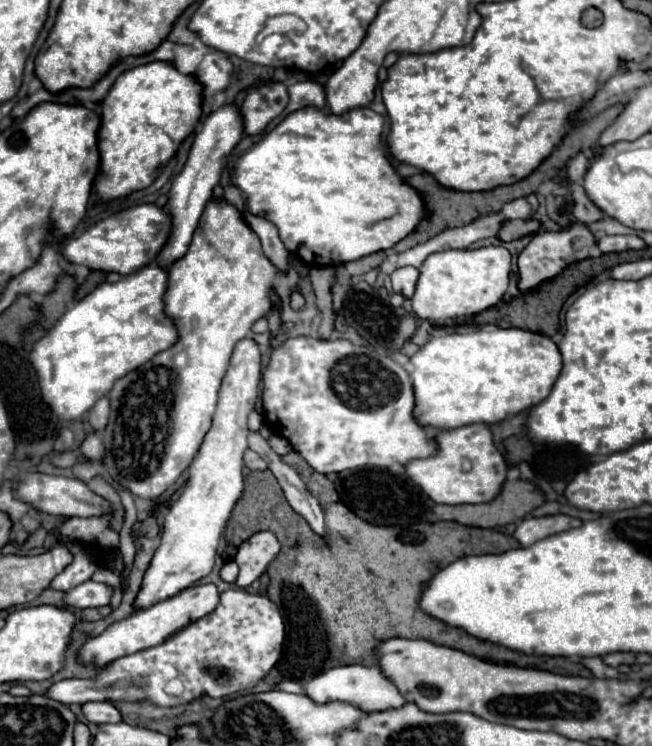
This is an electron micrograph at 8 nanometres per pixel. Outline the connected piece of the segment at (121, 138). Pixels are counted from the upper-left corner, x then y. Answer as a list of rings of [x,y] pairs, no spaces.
[[[162,61],[138,65],[116,79],[102,101],[100,171],[94,181],[98,201],[130,195],[156,181],[180,143],[196,129],[202,115],[202,91],[204,85],[194,75],[184,75]]]

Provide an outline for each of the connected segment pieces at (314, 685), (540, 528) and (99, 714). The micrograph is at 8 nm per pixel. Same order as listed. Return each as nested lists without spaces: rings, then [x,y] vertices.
[[[348,665],[348,667],[332,667],[328,671],[322,671],[320,675],[312,677],[310,681],[304,683],[304,695],[310,697],[314,703],[344,701],[366,713],[394,709],[394,707],[402,707],[406,703],[406,699],[400,695],[400,691],[394,687],[394,683],[390,683],[390,679],[386,679],[376,665],[374,667]]]
[[[550,515],[550,517],[526,517],[514,537],[520,541],[520,545],[536,543],[538,539],[544,539],[548,535],[556,535],[558,531],[568,531],[572,527],[578,527],[580,521],[568,515]]]
[[[86,703],[82,711],[84,711],[84,717],[96,725],[122,721],[122,713],[112,703]]]

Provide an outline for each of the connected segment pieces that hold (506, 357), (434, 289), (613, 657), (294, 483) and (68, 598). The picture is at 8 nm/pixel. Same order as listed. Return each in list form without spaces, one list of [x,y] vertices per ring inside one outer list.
[[[474,329],[468,333],[432,333],[426,345],[422,345],[410,357],[410,379],[414,387],[414,419],[422,427],[434,427],[438,431],[464,427],[470,423],[498,423],[508,415],[522,413],[534,403],[540,403],[550,393],[554,379],[562,369],[562,357],[556,343],[550,337],[514,329]]]
[[[502,245],[430,253],[420,267],[416,291],[412,295],[412,309],[418,315],[418,319],[430,321],[472,317],[502,301],[508,289],[508,275],[510,251]]]
[[[610,653],[610,655],[604,655],[602,661],[610,667],[618,667],[622,663],[626,665],[632,665],[634,663],[634,653]]]
[[[250,431],[248,435],[248,447],[252,451],[256,451],[266,463],[268,463],[268,469],[276,475],[280,487],[284,489],[284,495],[290,503],[290,507],[302,515],[308,525],[318,533],[318,535],[324,535],[326,533],[326,527],[324,527],[324,513],[318,505],[318,501],[312,497],[312,493],[306,489],[304,481],[300,479],[300,475],[286,463],[282,463],[280,455],[276,455],[268,441],[258,433],[258,431]]]
[[[84,581],[78,587],[70,589],[64,593],[64,603],[66,607],[76,607],[76,609],[86,609],[86,607],[102,607],[108,605],[112,597],[112,587],[96,581]]]

